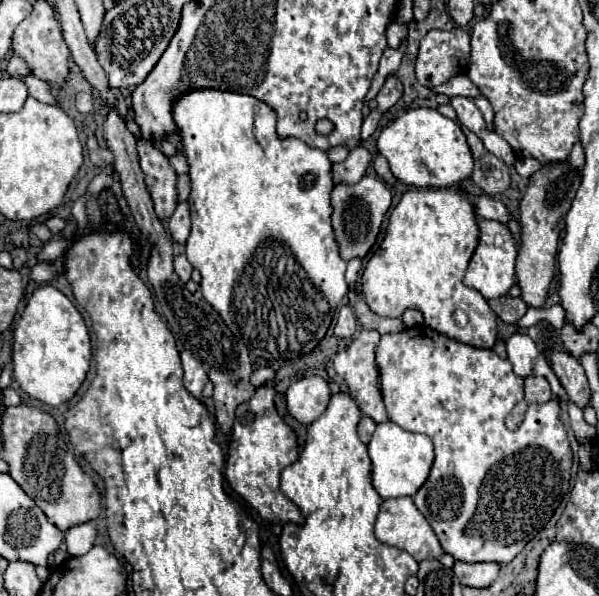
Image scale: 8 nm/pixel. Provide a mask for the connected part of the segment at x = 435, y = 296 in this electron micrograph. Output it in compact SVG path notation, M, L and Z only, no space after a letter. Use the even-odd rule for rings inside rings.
M455 187L407 191L389 215L387 233L381 243L381 253L373 253L373 257L369 259L363 271L363 277L361 277L363 299L367 301L373 313L381 317L393 317L393 319L401 319L401 315L409 307L417 307L421 309L425 317L425 325L435 329L437 333L443 333L455 341L461 341L473 347L493 349L497 341L497 315L487 305L487 301L481 297L481 293L469 291L463 285L467 265L479 243L479 235L481 233L479 233L475 205L471 203L465 191L459 191ZM457 309L463 309L469 315L469 323L465 327L461 327L453 317Z

